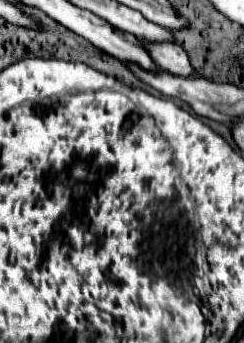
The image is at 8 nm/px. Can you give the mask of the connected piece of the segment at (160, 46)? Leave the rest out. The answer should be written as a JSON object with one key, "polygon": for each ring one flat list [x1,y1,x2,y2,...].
{"polygon":[[144,41,144,47,154,59,154,63,166,71,184,73,184,75,190,75,194,71,186,51,172,41]]}

